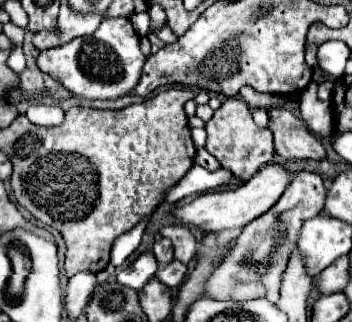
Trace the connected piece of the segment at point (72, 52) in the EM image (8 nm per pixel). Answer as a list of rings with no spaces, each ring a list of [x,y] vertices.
[[[108,17],[92,35],[78,37],[56,49],[40,51],[36,57],[42,73],[48,73],[52,79],[68,87],[76,97],[86,99],[116,99],[128,95],[136,87],[144,61],[146,55],[140,51],[140,37],[126,17]]]

